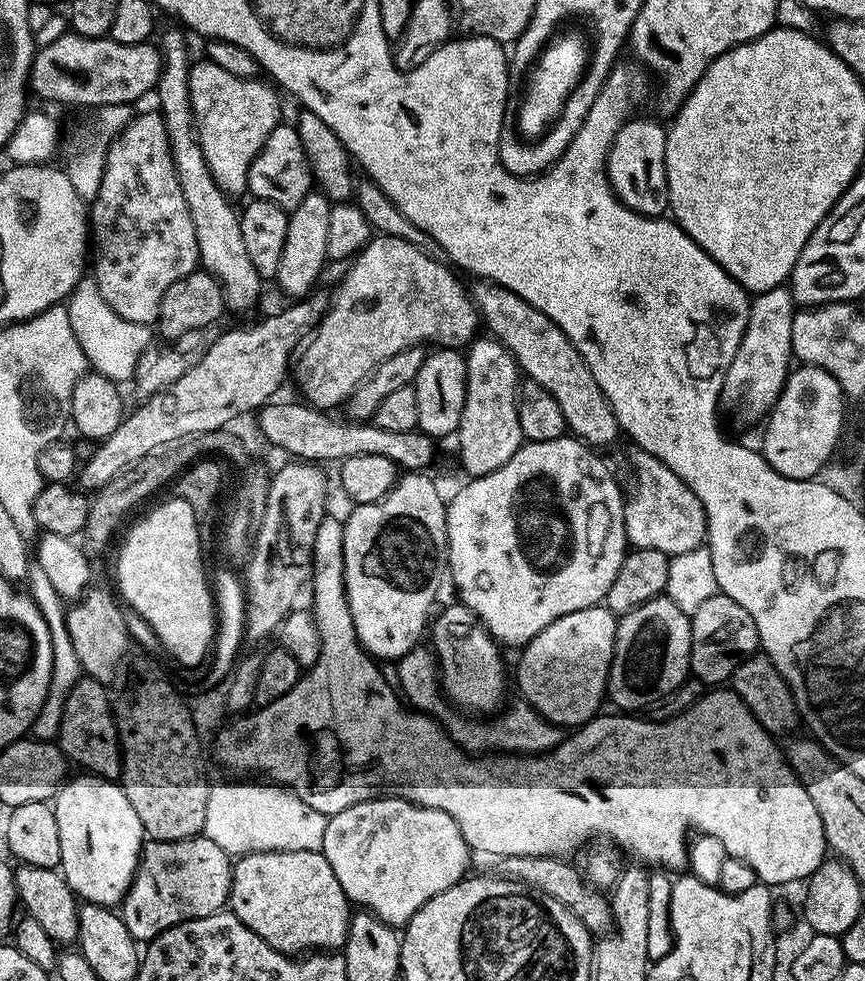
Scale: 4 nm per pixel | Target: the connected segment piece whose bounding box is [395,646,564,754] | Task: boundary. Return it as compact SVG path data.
M424 647L412 648L400 661L397 661L395 668L397 668L396 674L400 682L400 684L398 683L399 689L405 699L410 700L411 707L437 719L453 743L459 745L465 752L480 754L483 753L480 751L484 749L494 748L498 750L497 752L506 754L539 754L548 752L561 743L564 737L563 729L557 724L552 724L544 716L538 715L522 698L516 698L516 701L504 714L499 713L495 717L496 722L472 724L468 728L464 720L466 718L454 711L441 696L438 683L438 662L433 651L429 647L428 649Z

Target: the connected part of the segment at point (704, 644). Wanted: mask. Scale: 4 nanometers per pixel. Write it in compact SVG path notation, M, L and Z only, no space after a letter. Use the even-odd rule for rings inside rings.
M717 594L707 598L698 610L690 616L692 622L692 667L691 675L702 681L705 686L720 686L723 682L731 681L732 672L740 663L748 659L760 648L760 635L754 626L754 618L734 602L734 598L723 594Z

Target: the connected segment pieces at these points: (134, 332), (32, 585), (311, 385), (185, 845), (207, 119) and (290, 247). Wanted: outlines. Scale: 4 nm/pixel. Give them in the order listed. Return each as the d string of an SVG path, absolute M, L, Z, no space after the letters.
M90 274L81 277L69 296L66 307L74 338L86 354L93 371L102 373L117 384L122 384L126 379L129 381L136 373L138 358L151 345L151 329L147 325L128 322L116 315L102 298L95 277Z
M35 562L28 565L28 578L26 591L38 606L38 610L46 618L46 626L50 630L52 649L54 650L54 662L52 663L52 677L50 678L50 690L44 699L44 705L38 710L36 721L33 722L30 732L35 739L55 741L60 734L62 726L62 710L66 698L70 696L70 690L82 679L78 654L74 654L74 646L70 643L70 630L66 630L66 604L63 597L60 597L58 590L50 583L50 578L42 571L42 566Z
M377 235L375 238L369 240L367 246L360 249L355 259L347 265L347 268L349 268L348 273L344 276L344 281L337 286L336 293L334 291L331 293L328 313L322 318L322 322L317 326L316 331L313 332L311 340L304 345L294 364L294 380L296 376L297 382L300 383L300 392L305 396L301 397L311 407L321 410L336 410L332 408L338 407L339 404L341 407L347 401L348 397L351 396L353 390L364 380L368 379L377 366L382 362L386 362L386 358L394 358L394 354L398 354L402 350L417 346L443 346L445 348L460 350L477 339L478 332L476 332L476 324L478 328L478 313L476 311L476 305L472 302L469 289L467 287L463 288L460 285L459 278L455 276L457 273L447 263L444 263L444 265L439 264L440 262L437 257L428 256L424 252L421 252L420 249L414 247L410 242L406 242L402 238L394 238L393 236Z
M203 834L191 836L185 840L148 840L140 852L140 861L136 867L132 885L128 893L124 896L122 907L119 909L121 918L126 922L126 930L130 930L130 934L137 942L147 942L154 939L158 934L170 930L176 924L181 924L187 920L193 920L194 918L206 918L210 914L221 911L228 903L228 891L232 885L232 865L233 861L230 859L228 853L222 851L218 846L214 846L214 842L210 842L210 838L206 838Z
M207 58L201 59L201 64L193 63L188 69L192 117L196 123L196 137L202 146L202 158L206 158L214 182L229 198L248 192L250 166L266 138L270 138L270 130L282 120L277 89L262 81L260 78L238 78L222 70L222 66L214 66Z
M313 190L302 198L298 207L288 212L286 242L282 245L282 258L278 258L278 270L274 283L285 292L288 298L303 298L317 287L316 279L320 276L324 264L329 263L326 250L326 237L330 231L330 210L333 201L327 200L323 192Z

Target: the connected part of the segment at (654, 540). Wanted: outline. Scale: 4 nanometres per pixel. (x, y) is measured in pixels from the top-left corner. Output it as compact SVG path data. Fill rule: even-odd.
M633 447L631 451L628 460L636 471L636 485L632 493L627 493L624 502L624 525L629 545L633 549L662 550L662 554L670 558L703 545L708 535L708 519L694 490L646 450Z

